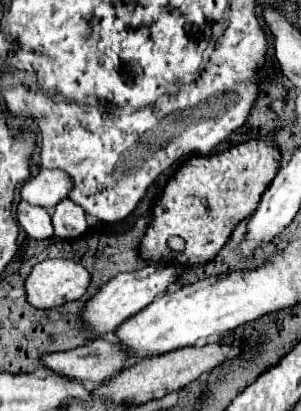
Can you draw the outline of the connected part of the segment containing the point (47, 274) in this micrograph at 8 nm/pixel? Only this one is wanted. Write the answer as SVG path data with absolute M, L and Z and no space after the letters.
M45 259L33 267L25 281L27 299L37 309L77 301L87 293L89 285L89 271L71 259Z

